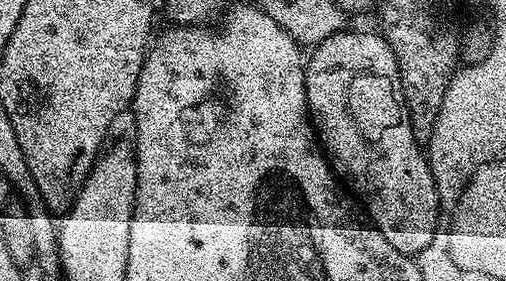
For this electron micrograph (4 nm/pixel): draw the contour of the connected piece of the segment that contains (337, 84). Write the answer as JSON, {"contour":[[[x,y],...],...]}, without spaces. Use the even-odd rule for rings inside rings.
{"contour":[[[344,30],[314,45],[312,52],[315,53],[305,60],[307,107],[316,133],[321,134],[322,151],[338,179],[346,182],[349,188],[351,183],[350,191],[361,204],[363,199],[362,207],[370,223],[385,234],[393,250],[401,250],[401,254],[415,258],[429,246],[429,242],[433,242],[433,236],[441,227],[439,195],[431,173],[431,162],[420,141],[415,139],[407,113],[399,63],[386,39],[378,31],[375,32]]]}

